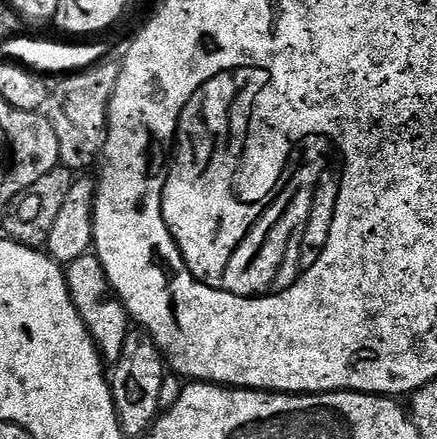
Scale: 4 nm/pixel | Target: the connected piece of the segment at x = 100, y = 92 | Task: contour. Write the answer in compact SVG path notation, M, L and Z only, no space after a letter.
M103 59L100 63L93 63L74 73L64 74L60 78L63 80L50 88L47 97L45 118L49 125L53 125L53 133L57 136L59 162L72 173L86 172L83 170L94 163L96 166L103 153L103 144L107 141L107 110L117 85L120 60Z

